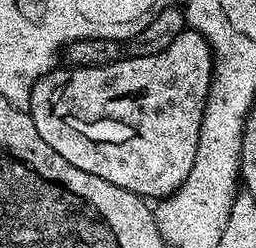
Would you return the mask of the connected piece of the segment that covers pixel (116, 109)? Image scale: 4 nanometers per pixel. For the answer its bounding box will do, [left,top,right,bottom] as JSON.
[28,27,214,199]

